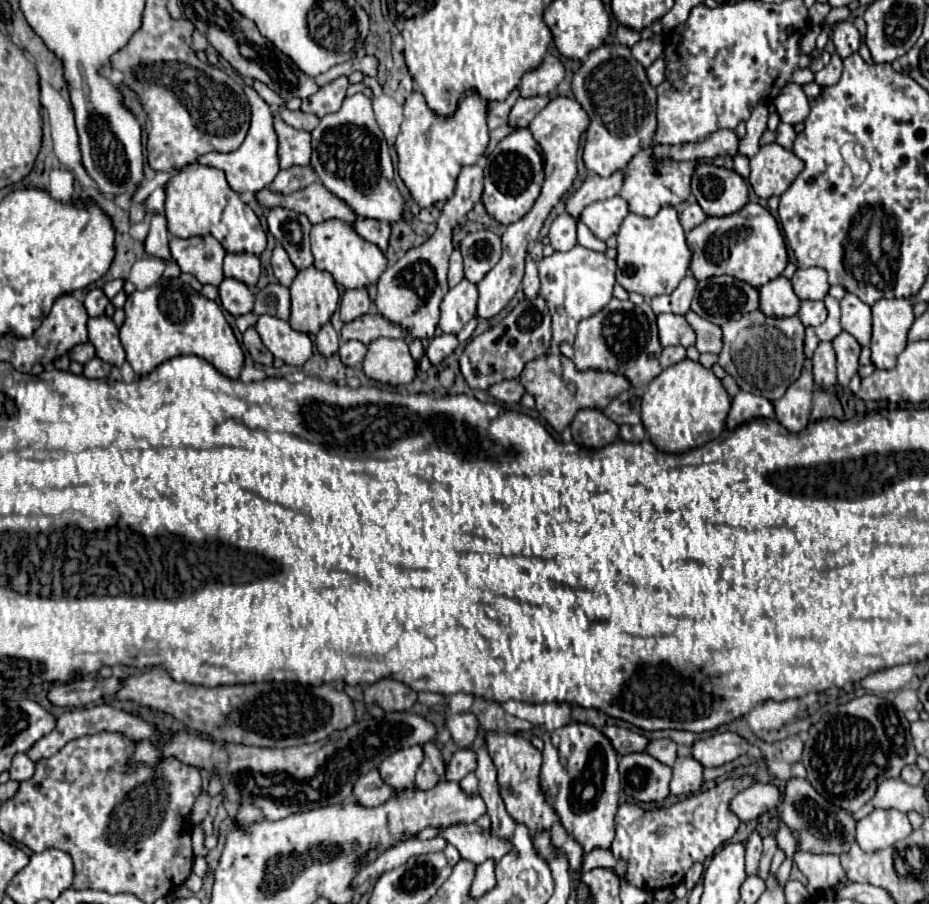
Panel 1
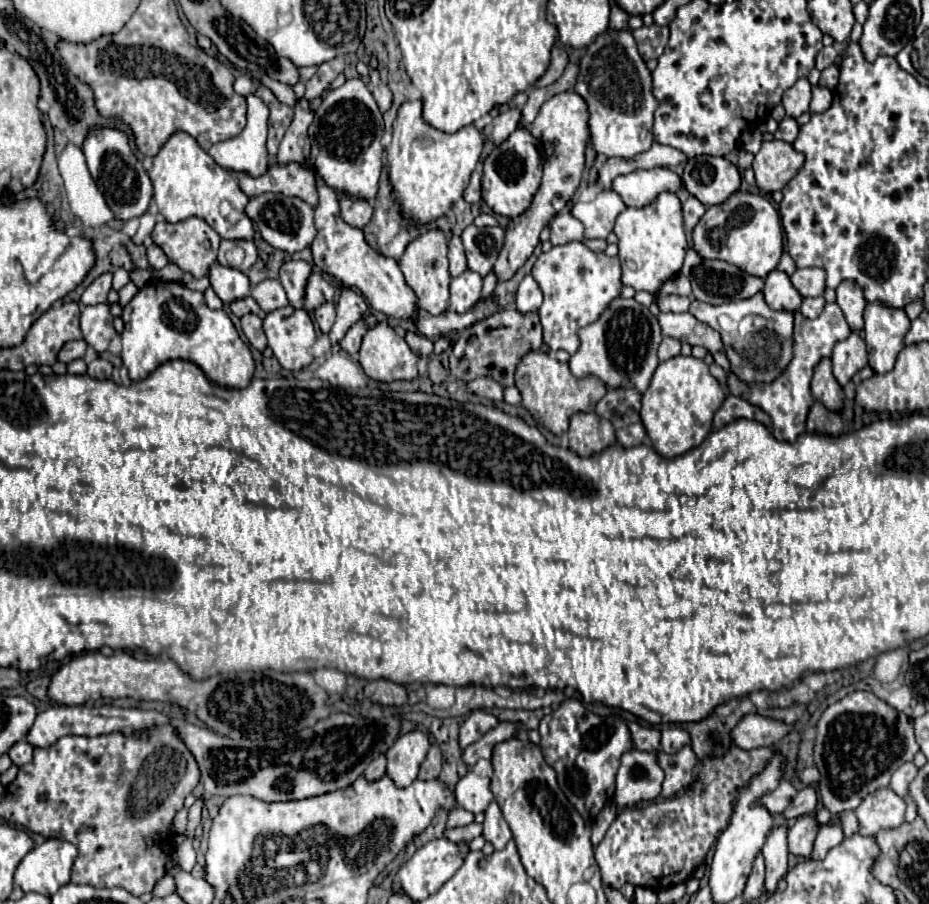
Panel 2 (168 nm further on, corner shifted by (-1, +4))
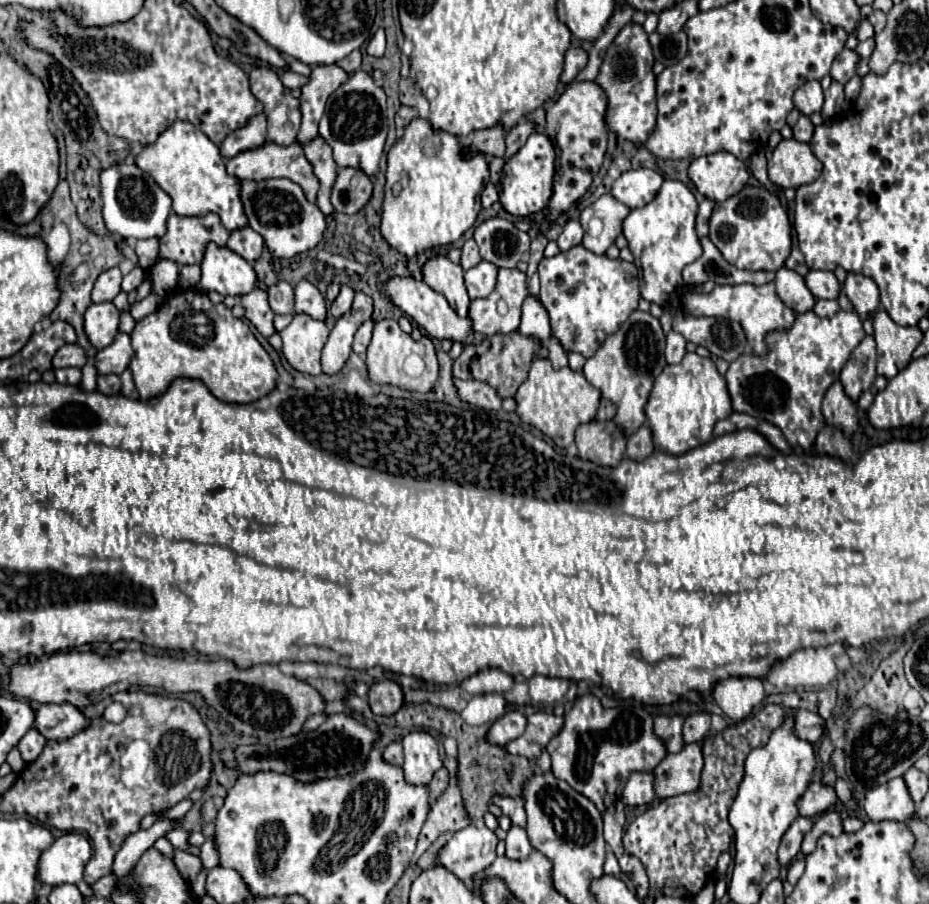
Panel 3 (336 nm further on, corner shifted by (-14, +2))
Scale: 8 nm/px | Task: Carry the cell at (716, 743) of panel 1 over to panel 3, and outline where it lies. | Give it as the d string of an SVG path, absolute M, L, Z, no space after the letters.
M797 710L795 732L803 740L817 742L825 732L823 730L823 718L819 714L815 714L815 712L809 712L809 710Z

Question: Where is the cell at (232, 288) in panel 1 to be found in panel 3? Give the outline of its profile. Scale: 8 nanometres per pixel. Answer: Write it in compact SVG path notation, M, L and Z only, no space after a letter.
M209 242L201 260L201 292L219 292L223 296L243 296L255 288L257 276L253 266L229 250Z

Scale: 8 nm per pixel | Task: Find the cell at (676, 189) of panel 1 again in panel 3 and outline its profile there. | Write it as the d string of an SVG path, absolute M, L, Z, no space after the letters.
M649 168L627 170L613 182L611 196L629 208L639 208L655 198L661 184L663 176L657 174L655 170Z

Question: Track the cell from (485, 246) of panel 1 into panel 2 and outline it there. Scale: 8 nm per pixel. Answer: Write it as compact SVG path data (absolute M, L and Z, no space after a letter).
M468 226L462 232L462 242L468 258L468 268L484 278L486 274L492 272L494 260L504 242L504 230L500 226L494 228Z

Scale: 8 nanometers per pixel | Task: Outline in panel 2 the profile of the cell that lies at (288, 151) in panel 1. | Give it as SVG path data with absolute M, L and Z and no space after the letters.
M258 86L256 90L256 96L260 96L264 100L264 104L270 108L270 122L268 122L268 154L270 158L276 156L278 152L278 146L280 146L280 140L284 138L286 130L290 128L292 124L292 118L294 118L294 110L282 102L276 100L276 96L266 88L266 86Z

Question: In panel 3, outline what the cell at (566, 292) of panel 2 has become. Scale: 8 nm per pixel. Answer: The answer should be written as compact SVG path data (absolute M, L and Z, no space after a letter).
M581 244L553 258L543 258L539 262L539 276L541 302L551 318L551 334L561 342L565 352L579 352L585 358L591 358L639 304L637 268L621 258L611 260L593 254Z

